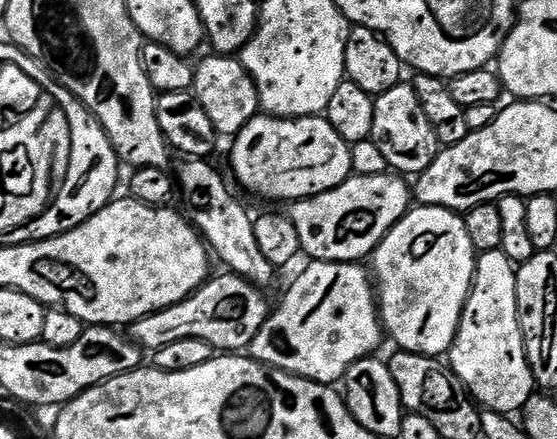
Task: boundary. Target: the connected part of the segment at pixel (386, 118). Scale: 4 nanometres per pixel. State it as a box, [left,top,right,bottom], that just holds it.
[371,83,439,175]

